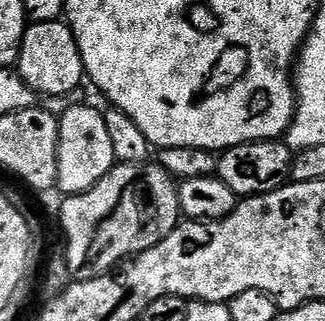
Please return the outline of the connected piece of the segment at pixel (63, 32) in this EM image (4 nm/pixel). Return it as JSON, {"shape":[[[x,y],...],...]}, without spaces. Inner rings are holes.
{"shape":[[[62,19],[49,22],[35,20],[28,23],[24,40],[21,42],[17,71],[19,77],[43,98],[64,96],[80,87],[84,83],[85,73],[81,62],[81,50],[70,26]]]}

